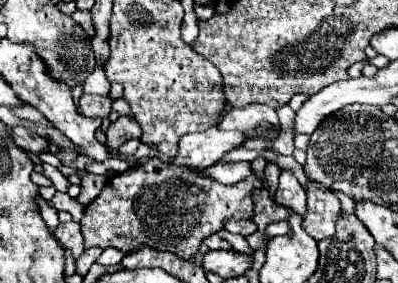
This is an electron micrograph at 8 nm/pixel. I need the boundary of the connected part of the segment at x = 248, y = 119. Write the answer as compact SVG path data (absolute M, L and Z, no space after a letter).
M250 104L244 108L231 108L228 114L222 118L220 126L222 130L240 130L240 132L252 132L260 120L278 124L276 110L266 104Z

